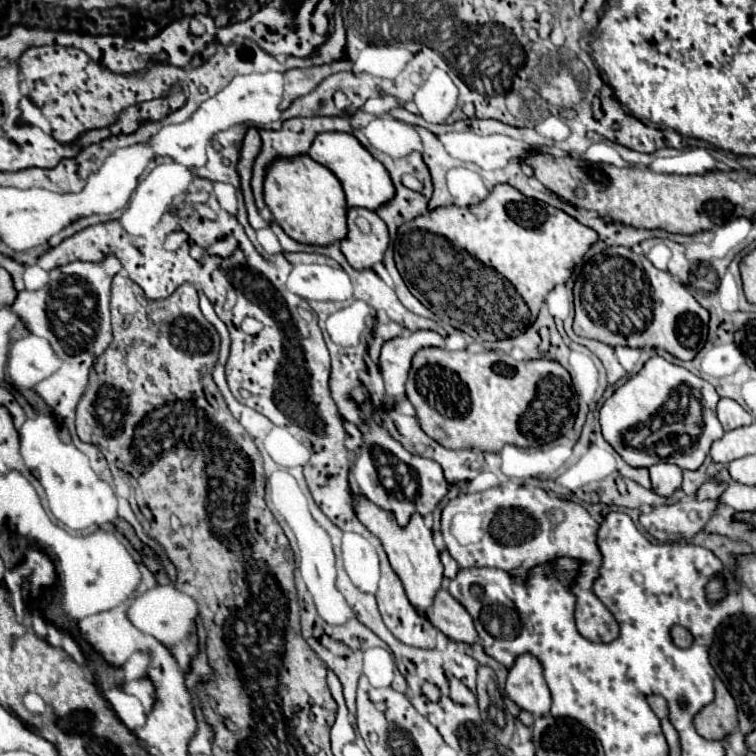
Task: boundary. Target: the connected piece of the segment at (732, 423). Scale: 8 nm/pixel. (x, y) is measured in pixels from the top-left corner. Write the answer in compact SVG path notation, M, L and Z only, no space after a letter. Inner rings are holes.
M722 398L718 402L718 420L720 420L724 432L734 430L738 426L748 426L754 422L752 414L746 412L738 402L734 402L730 398Z

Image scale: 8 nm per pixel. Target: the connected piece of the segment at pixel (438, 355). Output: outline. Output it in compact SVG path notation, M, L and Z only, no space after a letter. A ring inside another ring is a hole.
M424 348L420 350L414 360L412 360L412 368L410 368L410 376L406 382L406 396L412 402L412 406L416 408L416 418L420 422L420 428L432 438L436 440L440 446L450 448L450 450L458 450L458 448L476 448L476 450L484 450L484 452L498 452L502 450L504 444L514 444L514 446L540 446L540 444L548 444L558 440L560 436L564 436L568 430L572 430L574 420L576 420L576 412L578 412L578 396L572 388L572 380L566 368L562 368L558 362L554 360L530 360L530 362L518 362L508 354L490 354L492 350L488 350L486 354L470 354L470 352L450 352L444 348Z

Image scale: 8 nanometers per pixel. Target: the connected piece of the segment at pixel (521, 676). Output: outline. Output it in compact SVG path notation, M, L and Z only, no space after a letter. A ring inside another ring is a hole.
M522 654L508 672L504 694L534 718L550 714L548 686L542 676L540 662L530 654Z

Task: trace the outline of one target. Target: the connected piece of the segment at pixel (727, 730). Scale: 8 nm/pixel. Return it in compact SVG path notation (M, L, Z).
M720 678L714 680L714 688L716 698L696 716L696 730L706 740L724 740L738 726L736 704L726 686L720 682Z

